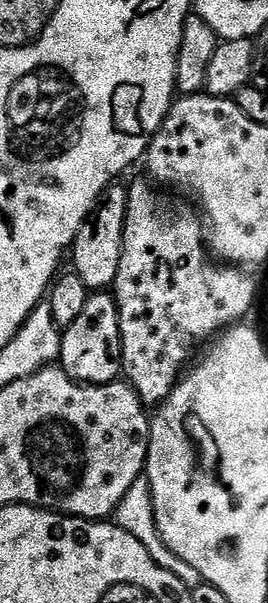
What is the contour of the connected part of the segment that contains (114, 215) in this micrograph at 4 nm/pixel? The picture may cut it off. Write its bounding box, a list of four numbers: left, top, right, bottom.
[70,181,128,293]

